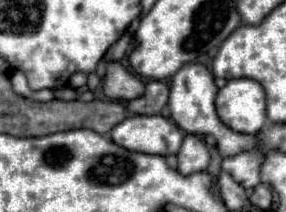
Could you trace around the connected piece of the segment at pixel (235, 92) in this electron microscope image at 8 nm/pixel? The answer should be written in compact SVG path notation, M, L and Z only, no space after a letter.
M230 79L216 97L216 113L236 133L254 135L266 125L266 95L254 79Z

